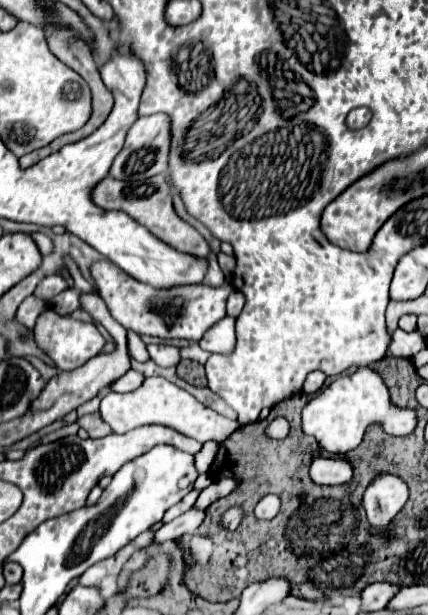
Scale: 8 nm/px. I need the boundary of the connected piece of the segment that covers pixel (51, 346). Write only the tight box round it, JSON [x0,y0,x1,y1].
[36,310,106,370]

